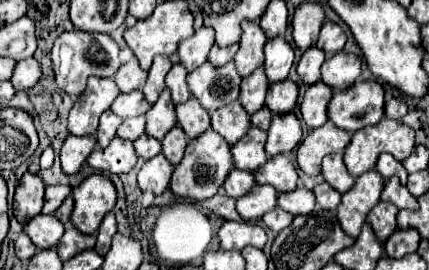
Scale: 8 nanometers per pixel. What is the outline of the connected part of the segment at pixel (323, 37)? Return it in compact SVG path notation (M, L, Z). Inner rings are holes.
M324 22L316 46L322 48L326 54L334 54L334 52L340 52L344 44L346 44L346 32L334 22Z

